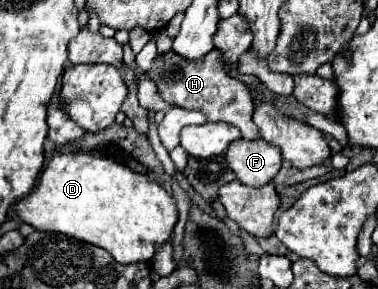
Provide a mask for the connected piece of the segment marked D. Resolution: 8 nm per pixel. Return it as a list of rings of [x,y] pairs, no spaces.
[[[57,153],[43,173],[35,189],[17,201],[17,215],[39,231],[53,231],[75,237],[109,251],[117,263],[149,261],[157,253],[157,245],[171,239],[171,231],[179,219],[177,203],[171,193],[143,169],[133,169],[125,161],[91,153]]]

